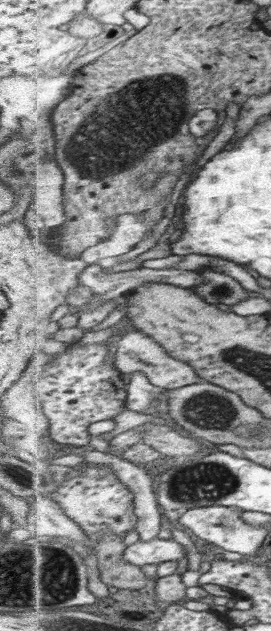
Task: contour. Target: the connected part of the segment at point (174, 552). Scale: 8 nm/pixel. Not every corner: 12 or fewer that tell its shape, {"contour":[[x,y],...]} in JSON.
{"contour":[[156,538],[126,547],[130,564],[162,564],[186,555],[182,544]]}

